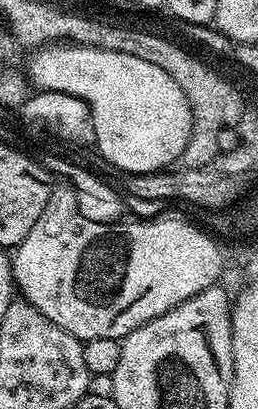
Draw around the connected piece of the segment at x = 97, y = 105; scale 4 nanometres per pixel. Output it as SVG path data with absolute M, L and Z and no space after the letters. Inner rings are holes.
M61 42L43 45L33 52L30 59L28 79L35 88L43 91L59 91L80 98L90 107L92 139L98 142L97 154L101 155L111 168L128 171L131 175L161 171L169 168L178 160L183 147L188 145L188 112L180 105L178 91L172 89L172 80L168 73L151 62L142 61L128 53L110 53L108 49L75 45L63 45Z

